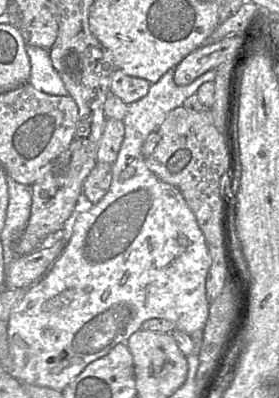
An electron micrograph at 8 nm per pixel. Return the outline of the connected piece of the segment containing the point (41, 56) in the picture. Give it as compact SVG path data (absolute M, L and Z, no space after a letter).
M26 44L26 51L30 62L28 84L48 95L68 96L60 75L52 65L49 50Z

